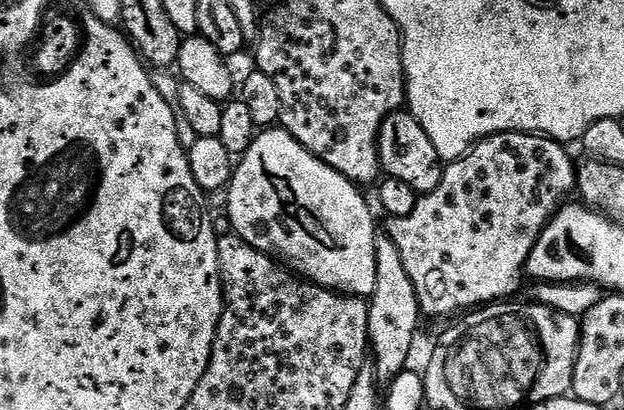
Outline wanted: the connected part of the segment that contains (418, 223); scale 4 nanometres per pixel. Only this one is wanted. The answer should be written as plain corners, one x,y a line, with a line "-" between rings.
503,131
501,135
490,135
487,139
480,140
468,154
461,159
453,159
445,166
444,176
429,195
420,195
414,205
414,213
410,217
398,217
388,219
386,234
398,245
398,254
402,257
402,265
406,265
406,273
410,273
410,281
414,281
414,289
418,293
418,305
425,316
428,315
452,315
468,313
473,309
479,309
487,304
507,300
520,287
520,278
526,275
528,258
538,241
538,237
544,231
544,227
552,220
561,206
563,195
573,194
576,191
576,163
568,156
569,148
565,144
557,143
547,135
538,135
530,131

